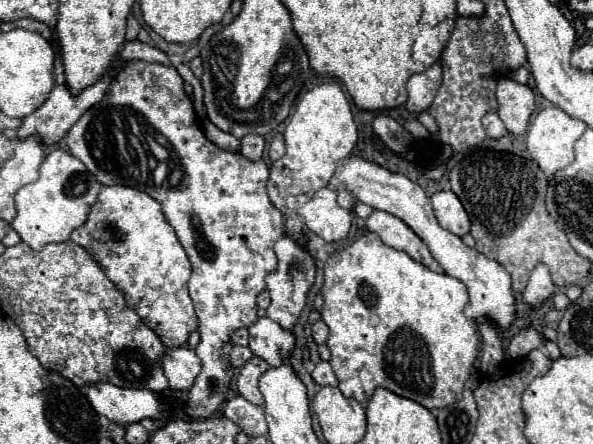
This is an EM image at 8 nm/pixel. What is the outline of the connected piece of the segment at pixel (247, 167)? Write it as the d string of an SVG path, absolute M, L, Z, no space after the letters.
M127 62L113 80L103 100L91 106L67 132L65 144L69 152L79 158L87 170L105 186L123 184L137 188L161 204L165 220L173 226L181 246L185 248L193 272L189 278L189 294L195 304L199 320L201 340L195 348L201 358L201 372L189 390L189 416L207 420L227 400L227 392L233 380L233 368L229 362L231 334L237 328L249 328L257 316L257 296L267 288L265 276L277 268L277 256L273 250L275 240L283 236L283 218L273 208L265 184L269 178L269 166L265 160L251 162L241 154L225 152L215 146L199 128L193 112L193 102L183 90L183 78L173 66L155 62Z

